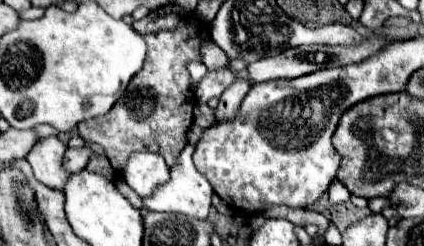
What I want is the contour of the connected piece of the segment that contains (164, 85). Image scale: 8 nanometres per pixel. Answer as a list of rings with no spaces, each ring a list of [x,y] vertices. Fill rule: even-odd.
[[[190,18],[176,30],[160,30],[156,34],[146,34],[144,38],[148,46],[146,62],[130,80],[124,96],[108,114],[78,124],[78,134],[86,142],[100,144],[118,174],[124,172],[126,158],[132,152],[162,154],[169,168],[178,162],[178,154],[188,144],[188,128],[192,126],[194,110],[194,106],[190,106],[194,100],[188,86],[190,76],[186,70],[186,60],[200,60],[198,48],[210,36],[208,26],[202,20]]]

